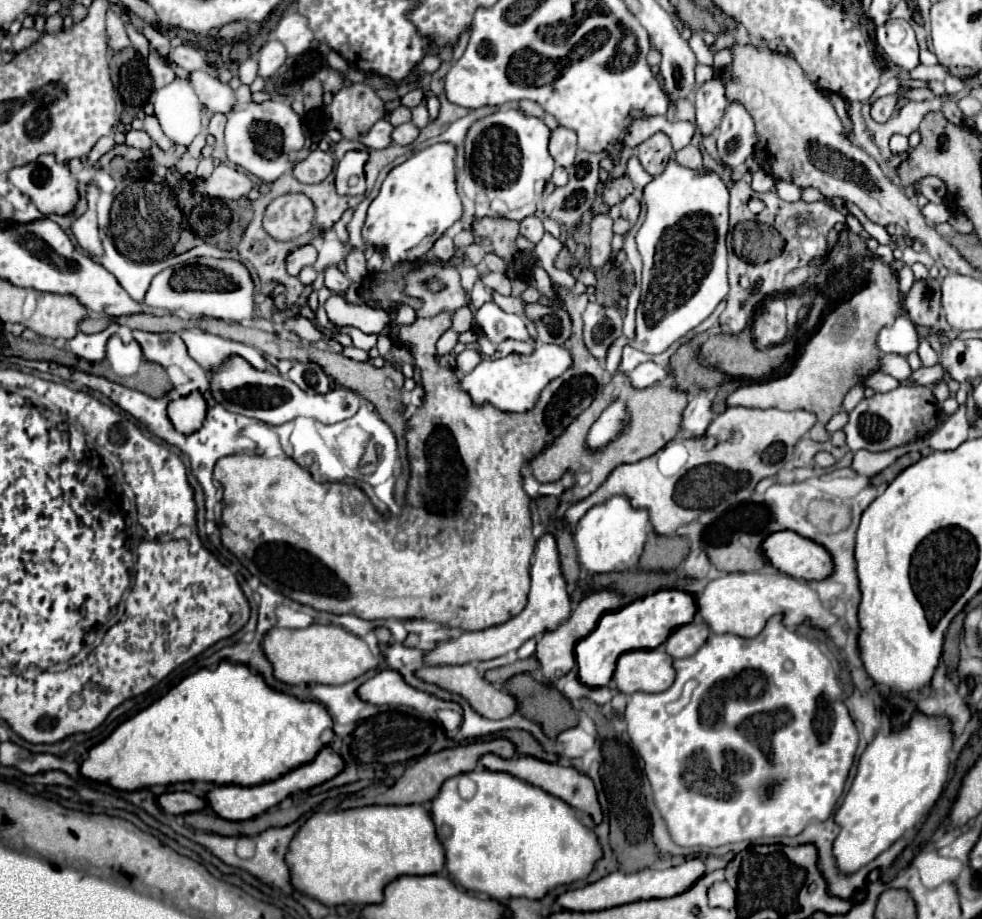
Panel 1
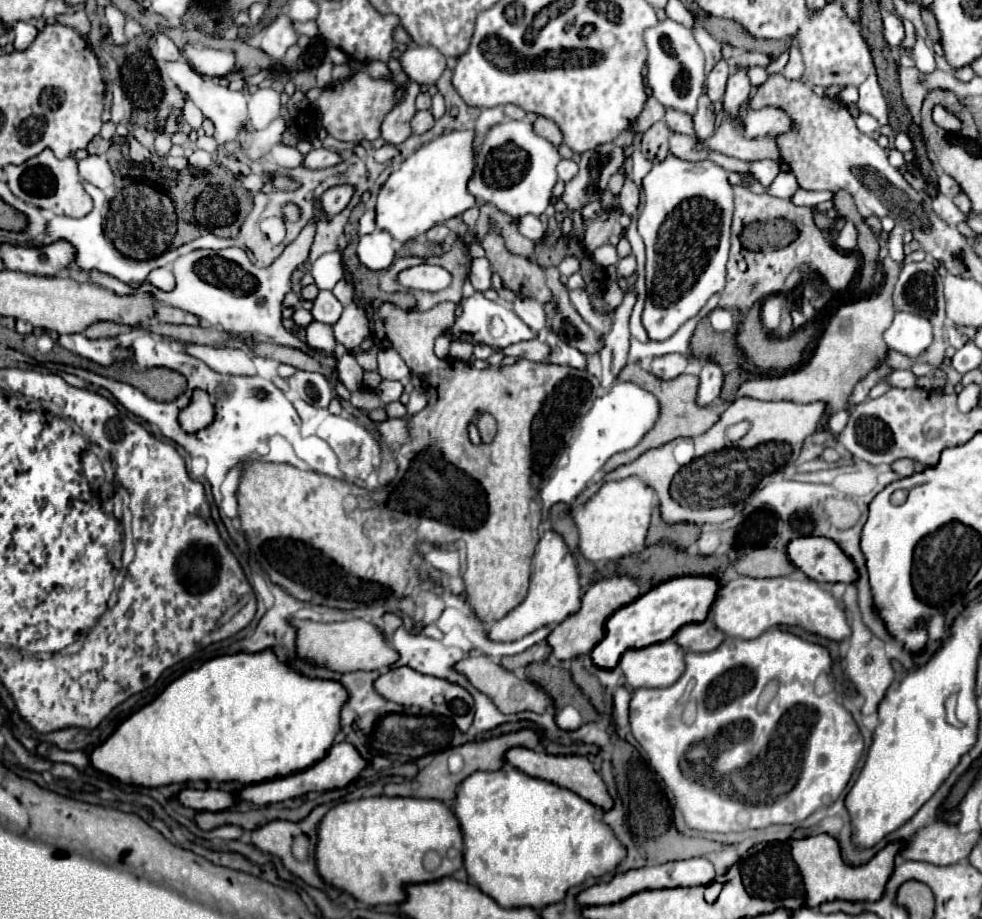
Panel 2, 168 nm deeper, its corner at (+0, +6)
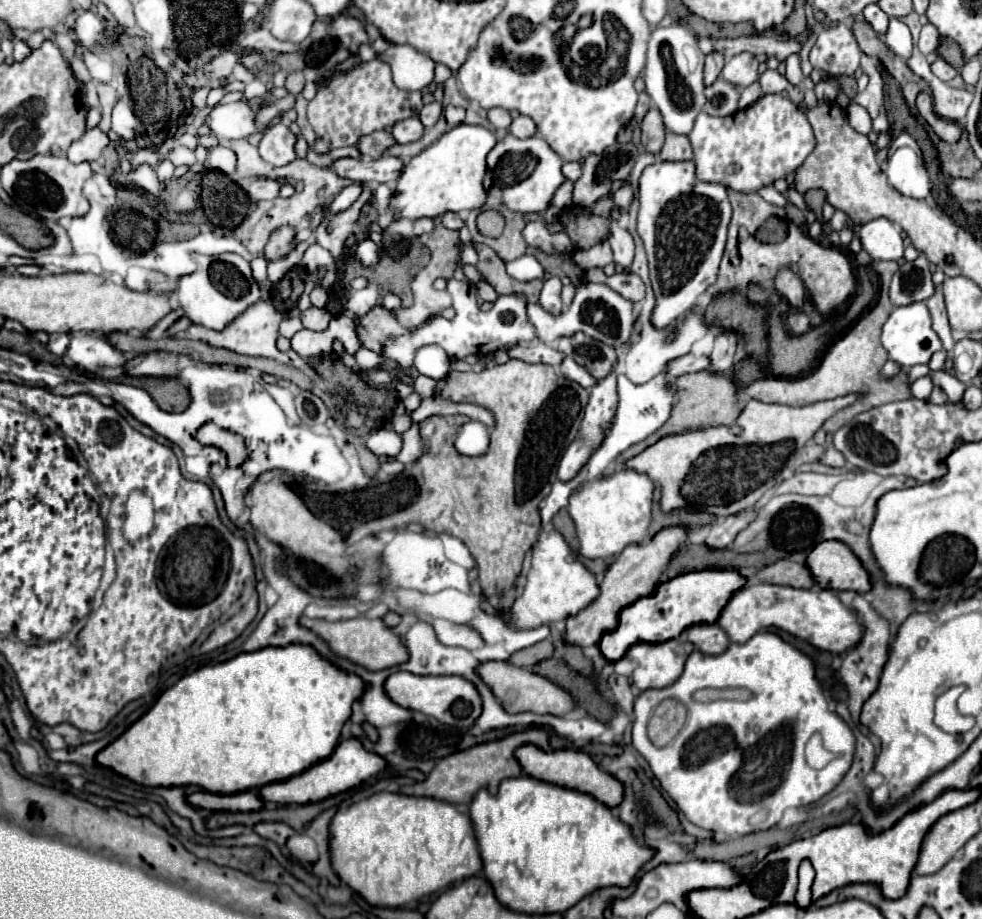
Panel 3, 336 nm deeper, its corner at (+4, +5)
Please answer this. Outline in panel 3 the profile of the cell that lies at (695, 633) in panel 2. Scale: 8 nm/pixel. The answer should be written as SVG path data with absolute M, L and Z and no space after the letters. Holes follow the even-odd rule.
M717 623L693 625L685 631L685 637L707 655L721 655L729 647L729 637Z

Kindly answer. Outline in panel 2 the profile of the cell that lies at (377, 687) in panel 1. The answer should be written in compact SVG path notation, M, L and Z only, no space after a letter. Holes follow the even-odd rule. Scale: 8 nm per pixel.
M387 668L375 680L375 690L391 702L403 706L419 706L421 710L435 710L431 702L433 696L443 694L447 704L455 700L467 700L469 694L457 684L447 684L447 680L435 680L435 676L423 676L411 668Z

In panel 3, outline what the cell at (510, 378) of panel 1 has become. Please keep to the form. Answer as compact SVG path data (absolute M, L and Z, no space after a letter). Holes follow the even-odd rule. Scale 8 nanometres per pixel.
M571 357L563 359L563 365L559 367L559 373L561 373L565 379L571 379L571 381L579 383L579 385L585 387L585 389L591 389L591 387L597 383L597 381L587 373L587 369L583 369L579 363L571 361Z

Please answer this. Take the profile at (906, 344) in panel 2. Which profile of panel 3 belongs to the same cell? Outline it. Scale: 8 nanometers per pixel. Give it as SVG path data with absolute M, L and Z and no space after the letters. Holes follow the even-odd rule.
M923 301L919 303L911 303L911 305L903 305L903 307L895 307L893 313L889 315L887 323L883 325L883 335L881 335L881 343L889 353L889 359L903 365L903 367L913 367L919 363L929 363L931 355L939 349L943 349L937 333L931 327L931 315L929 309Z

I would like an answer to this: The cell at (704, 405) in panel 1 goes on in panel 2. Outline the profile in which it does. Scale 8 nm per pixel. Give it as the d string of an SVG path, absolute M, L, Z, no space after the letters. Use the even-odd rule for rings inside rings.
M705 362L701 374L699 374L699 392L697 392L697 404L709 406L719 398L723 386L723 368L715 362Z

